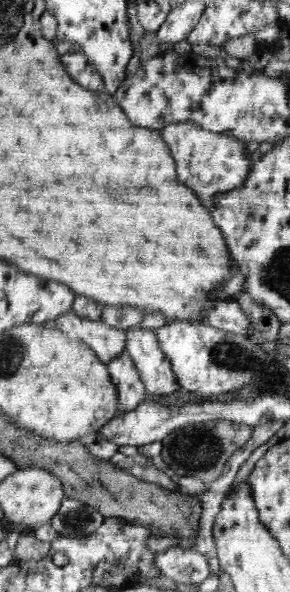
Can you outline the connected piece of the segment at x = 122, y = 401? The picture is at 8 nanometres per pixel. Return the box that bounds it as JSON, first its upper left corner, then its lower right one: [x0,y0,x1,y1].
[107,352,149,419]

